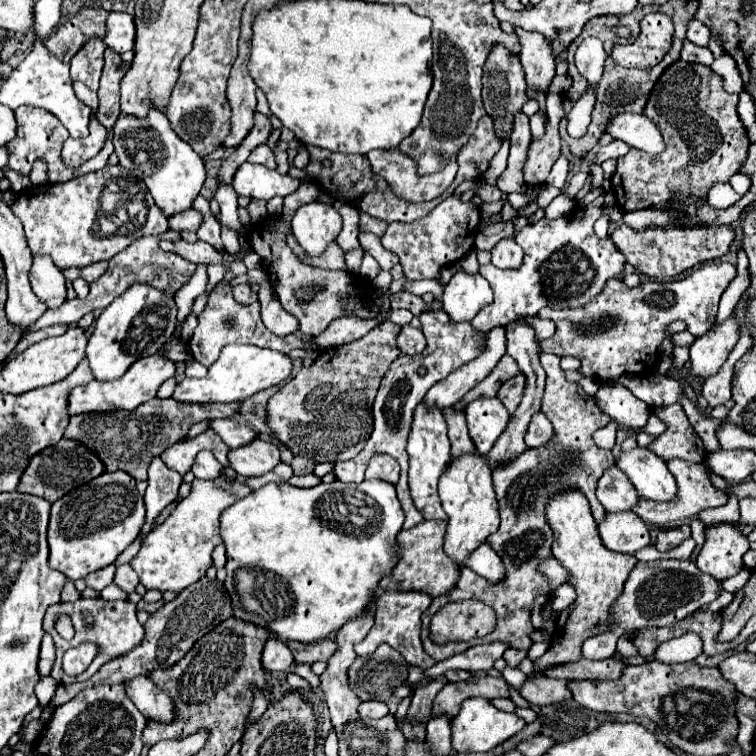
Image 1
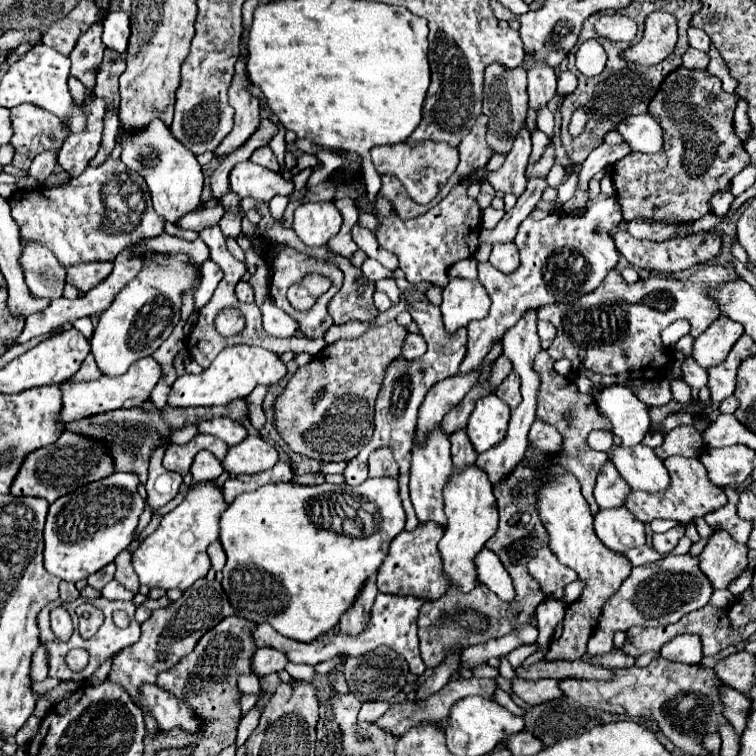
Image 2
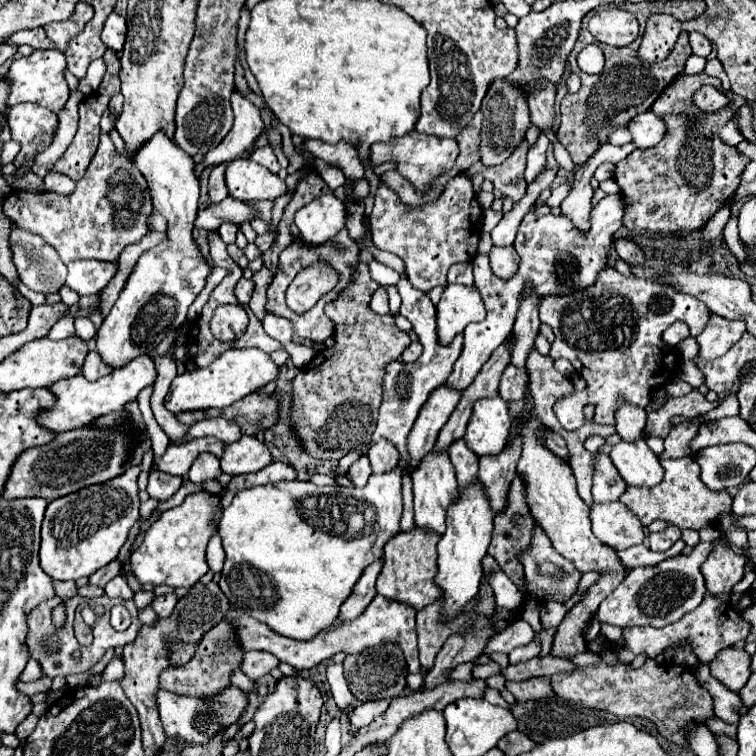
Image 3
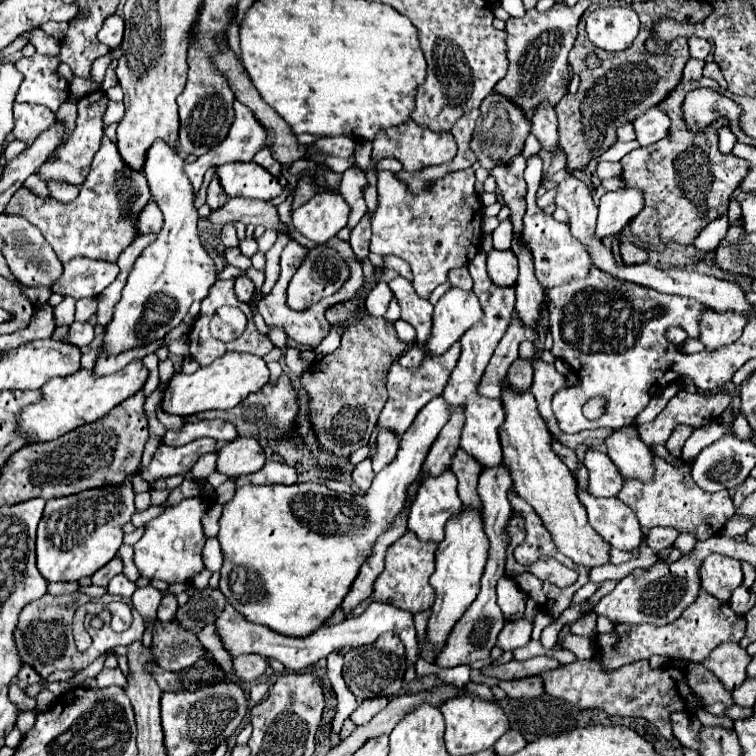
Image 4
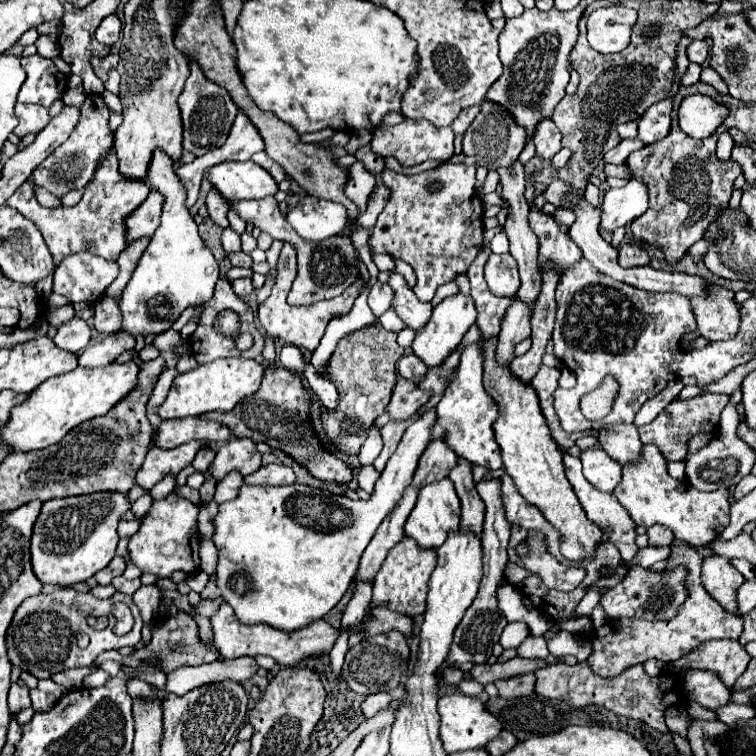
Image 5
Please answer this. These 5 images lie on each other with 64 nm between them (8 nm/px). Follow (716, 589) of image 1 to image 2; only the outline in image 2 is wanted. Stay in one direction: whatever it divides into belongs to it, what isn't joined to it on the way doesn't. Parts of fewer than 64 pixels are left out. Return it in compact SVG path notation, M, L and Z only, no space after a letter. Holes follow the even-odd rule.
M686 554L686 556L664 556L656 564L648 566L636 566L632 568L632 574L624 580L616 596L612 596L602 610L602 620L598 632L592 634L586 646L586 654L590 656L602 656L612 650L612 638L616 632L626 632L632 626L666 626L672 622L678 622L682 616L690 614L692 610L698 610L710 602L710 596L714 588L710 586L708 578L700 572L696 574L698 558Z

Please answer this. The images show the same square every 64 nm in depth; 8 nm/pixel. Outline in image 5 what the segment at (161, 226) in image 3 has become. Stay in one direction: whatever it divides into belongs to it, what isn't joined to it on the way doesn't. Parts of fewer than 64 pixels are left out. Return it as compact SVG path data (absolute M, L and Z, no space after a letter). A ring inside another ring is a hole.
M150 192L150 196L146 198L146 202L126 218L126 238L128 242L132 242L134 238L142 238L142 236L152 236L160 224L162 210L162 196L158 192Z

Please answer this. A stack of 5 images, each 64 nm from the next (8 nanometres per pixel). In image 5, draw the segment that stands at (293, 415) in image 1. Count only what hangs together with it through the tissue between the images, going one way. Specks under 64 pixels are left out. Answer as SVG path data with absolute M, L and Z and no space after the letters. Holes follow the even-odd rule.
M372 324L362 330L346 334L334 354L330 356L324 380L338 388L338 408L322 412L322 426L328 442L336 446L340 454L358 454L368 438L372 422L384 412L390 400L392 386L396 380L396 362L402 358L404 348L396 342L396 334L382 328L382 324Z

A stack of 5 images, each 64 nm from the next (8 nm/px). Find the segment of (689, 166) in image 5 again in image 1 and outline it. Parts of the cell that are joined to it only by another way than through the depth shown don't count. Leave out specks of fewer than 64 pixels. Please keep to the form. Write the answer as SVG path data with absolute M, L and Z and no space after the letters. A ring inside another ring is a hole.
M676 60L676 64L670 64L662 72L660 80L654 84L652 96L648 98L648 104L642 112L660 128L666 148L656 156L648 156L646 152L632 148L626 156L618 158L618 168L610 180L618 206L622 210L662 208L676 192L706 196L708 188L714 182L728 182L728 178L740 170L742 162L748 156L748 132L738 118L736 104L738 94L728 94L724 90L724 80L716 76L716 72L712 72L710 66L690 64L684 60Z

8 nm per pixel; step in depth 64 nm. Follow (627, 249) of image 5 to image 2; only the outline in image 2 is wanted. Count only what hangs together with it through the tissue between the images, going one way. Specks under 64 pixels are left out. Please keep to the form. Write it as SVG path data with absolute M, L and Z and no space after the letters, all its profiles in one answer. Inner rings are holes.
M618 228L614 234L614 242L618 252L632 264L636 270L648 270L648 272L658 272L658 274L674 274L680 270L688 270L694 264L702 264L712 260L722 252L722 236L720 232L698 232L698 234L688 234L688 236L674 236L664 242L654 242L654 240L638 240L628 234L628 230Z

